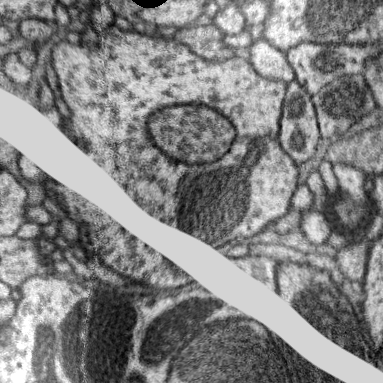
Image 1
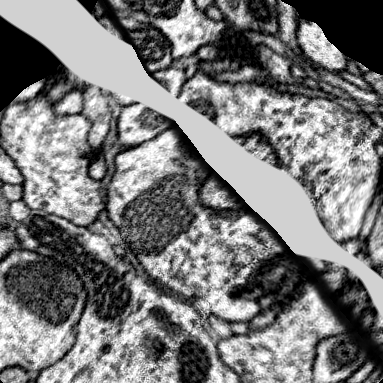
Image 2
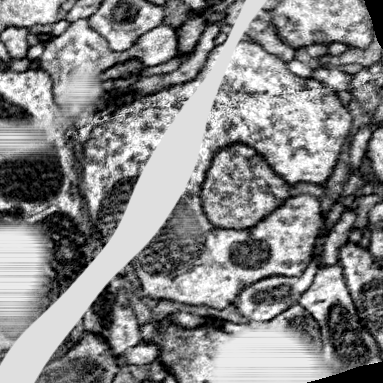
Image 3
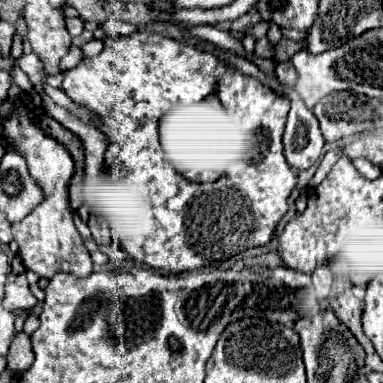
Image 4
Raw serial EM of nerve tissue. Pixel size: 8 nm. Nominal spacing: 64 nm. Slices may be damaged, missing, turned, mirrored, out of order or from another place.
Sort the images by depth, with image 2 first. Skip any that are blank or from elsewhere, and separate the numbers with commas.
2, 4, 3, 1

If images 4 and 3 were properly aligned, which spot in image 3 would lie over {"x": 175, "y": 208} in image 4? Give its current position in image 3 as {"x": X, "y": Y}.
{"x": 136, "y": 168}

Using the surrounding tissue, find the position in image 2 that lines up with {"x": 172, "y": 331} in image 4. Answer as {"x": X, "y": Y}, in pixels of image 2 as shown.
{"x": 113, "y": 335}

